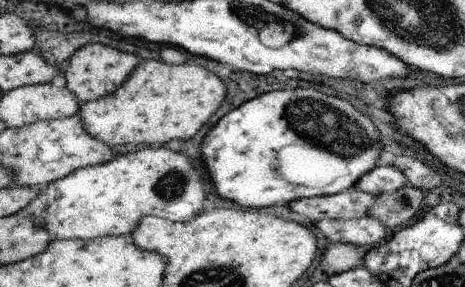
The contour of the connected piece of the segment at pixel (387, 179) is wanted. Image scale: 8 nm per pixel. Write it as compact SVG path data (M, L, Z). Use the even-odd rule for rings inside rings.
M391 165L376 166L373 170L366 172L365 176L361 176L356 182L355 187L378 197L379 195L396 193L407 185L407 176L399 168Z

